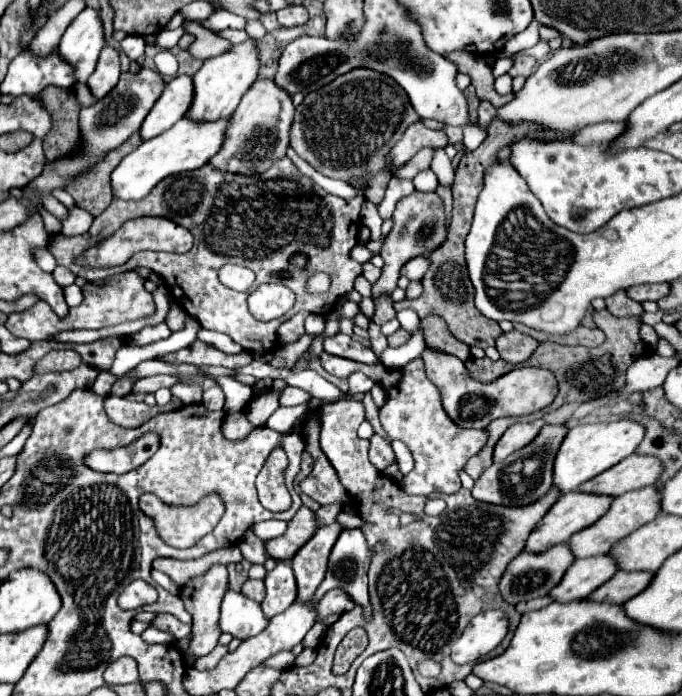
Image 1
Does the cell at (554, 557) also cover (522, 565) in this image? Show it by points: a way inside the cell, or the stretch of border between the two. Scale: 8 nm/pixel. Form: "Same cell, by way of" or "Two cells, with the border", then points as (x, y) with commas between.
Same cell, by way of (537, 563)

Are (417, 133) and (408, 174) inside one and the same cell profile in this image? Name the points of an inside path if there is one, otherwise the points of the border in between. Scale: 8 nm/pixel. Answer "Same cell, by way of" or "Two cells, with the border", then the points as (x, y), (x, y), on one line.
Two cells, with the border (396, 171), (398, 169), (401, 169), (409, 160), (411, 160), (411, 158), (413, 158), (413, 156), (419, 150), (422, 150), (426, 147), (436, 148)

